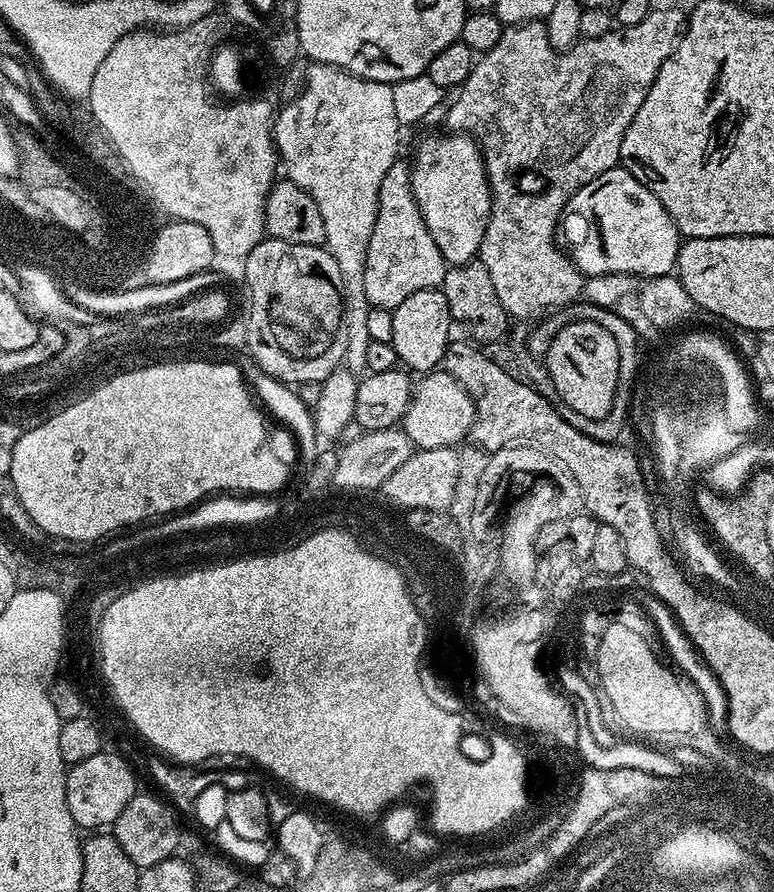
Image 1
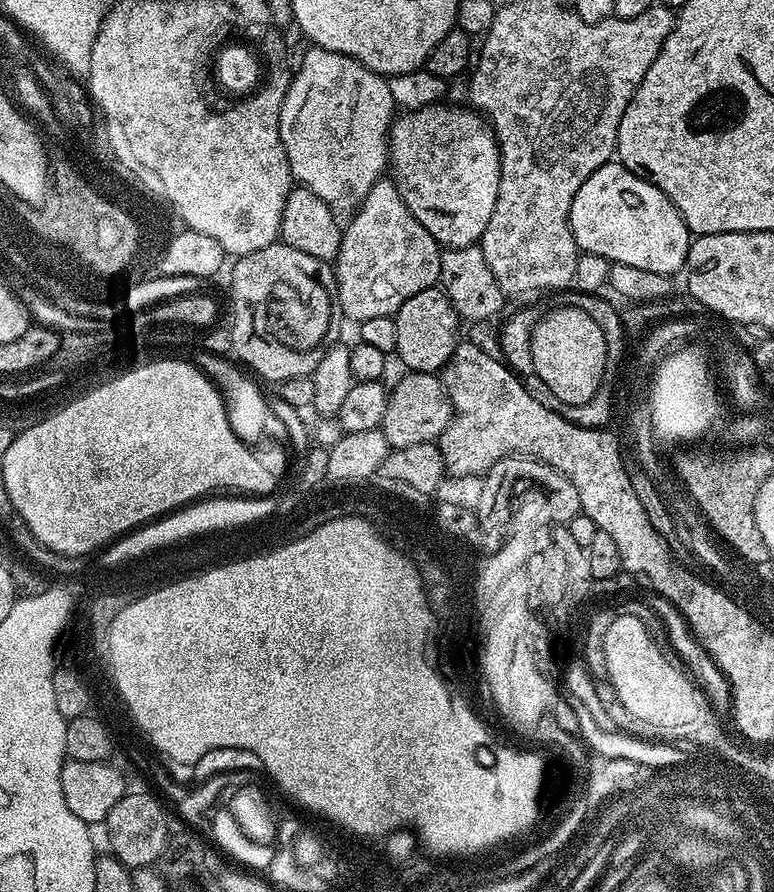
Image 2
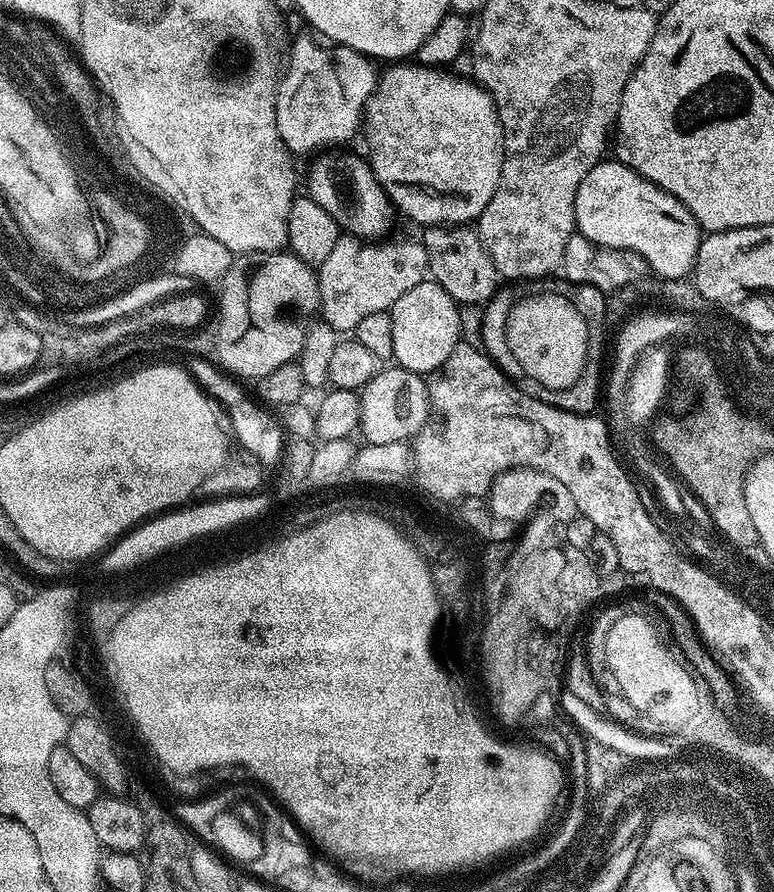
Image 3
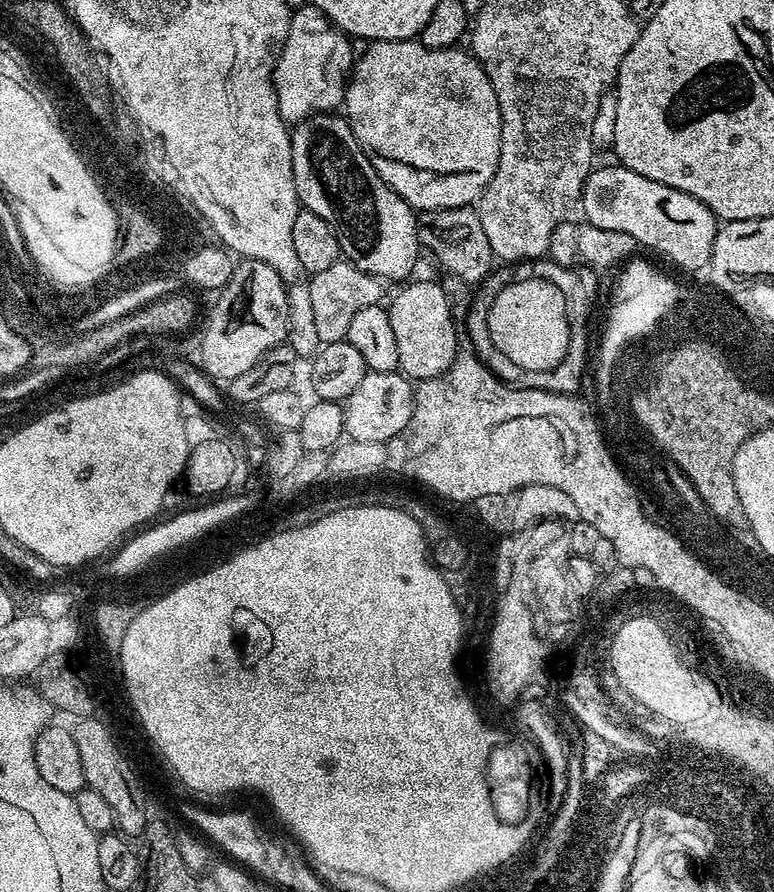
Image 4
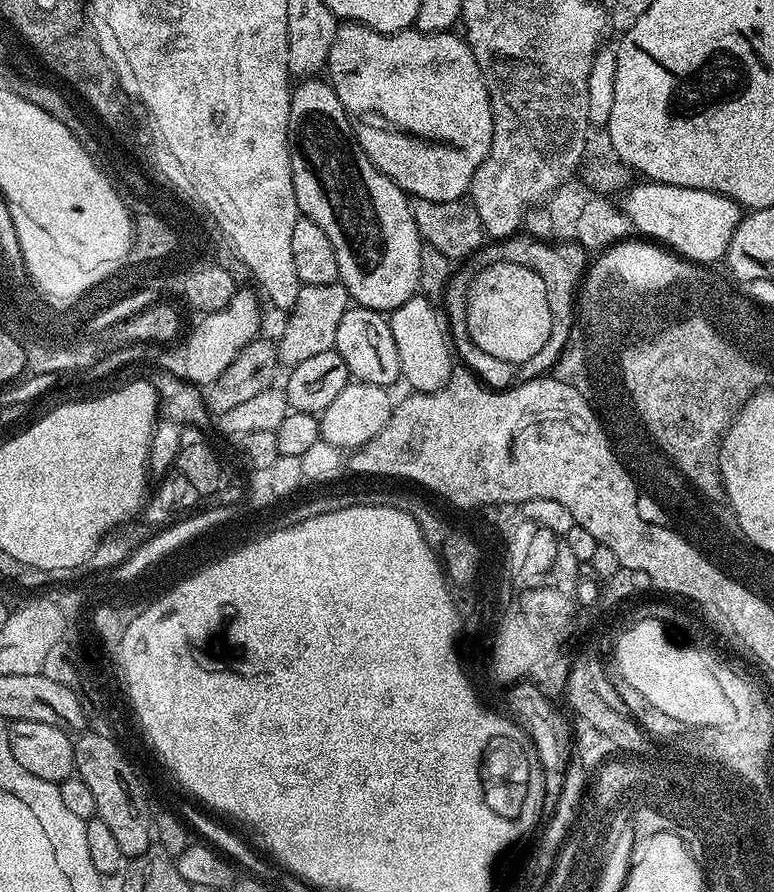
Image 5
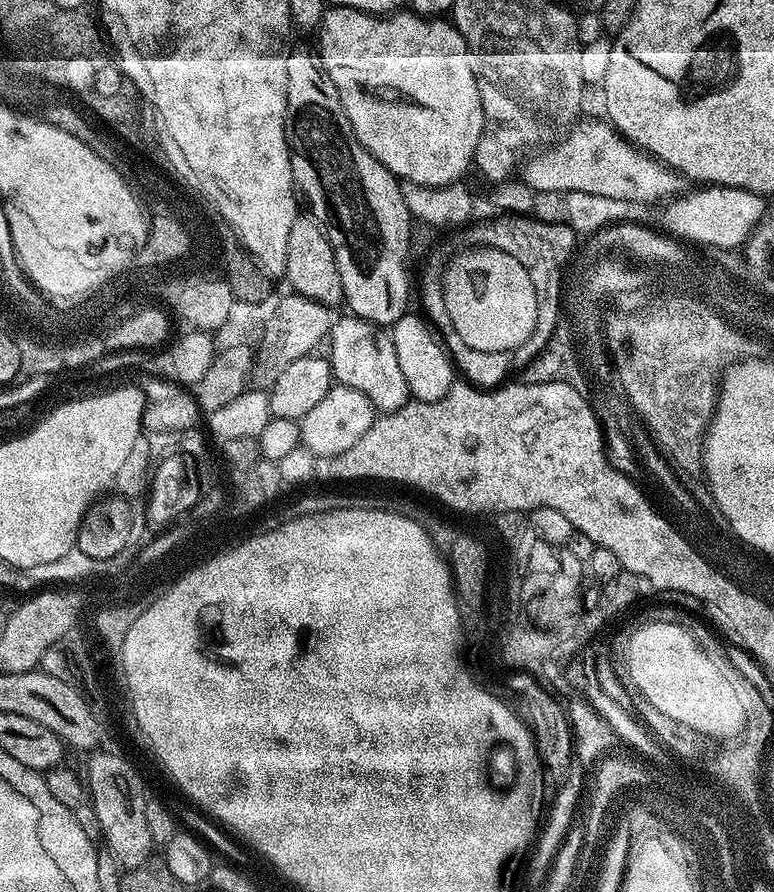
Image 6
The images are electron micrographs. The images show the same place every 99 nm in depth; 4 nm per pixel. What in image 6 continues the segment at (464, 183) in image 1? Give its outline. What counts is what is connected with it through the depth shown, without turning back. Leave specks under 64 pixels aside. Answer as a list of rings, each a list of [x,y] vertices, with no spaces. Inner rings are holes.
[[[328,6],[325,7],[324,16],[320,19],[318,33],[320,32],[320,48],[318,55],[320,65],[326,70],[330,82],[334,82],[334,90],[338,90],[338,98],[342,98],[342,110],[346,118],[350,118],[350,126],[366,146],[366,150],[386,170],[390,170],[393,176],[401,181],[409,180],[418,182],[422,186],[446,186],[447,184],[457,183],[460,176],[469,167],[474,164],[476,147],[484,133],[484,111],[482,110],[482,98],[478,90],[477,69],[474,67],[473,57],[468,50],[468,43],[462,38],[462,34],[456,29],[455,24],[444,18],[429,18],[427,16],[418,16],[411,10],[397,10],[391,14],[373,14],[371,12],[360,12],[356,8],[347,8],[346,6]]]

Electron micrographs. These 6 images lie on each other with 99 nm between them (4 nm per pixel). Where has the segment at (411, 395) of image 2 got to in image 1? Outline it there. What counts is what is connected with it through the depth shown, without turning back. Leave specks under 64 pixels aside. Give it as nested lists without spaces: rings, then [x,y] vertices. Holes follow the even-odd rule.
[[[443,370],[433,371],[421,380],[424,381],[421,384],[419,381],[412,389],[412,400],[404,412],[402,431],[420,450],[448,450],[459,445],[459,440],[471,433],[472,425],[476,422],[476,403],[472,401],[471,394],[449,372]]]

